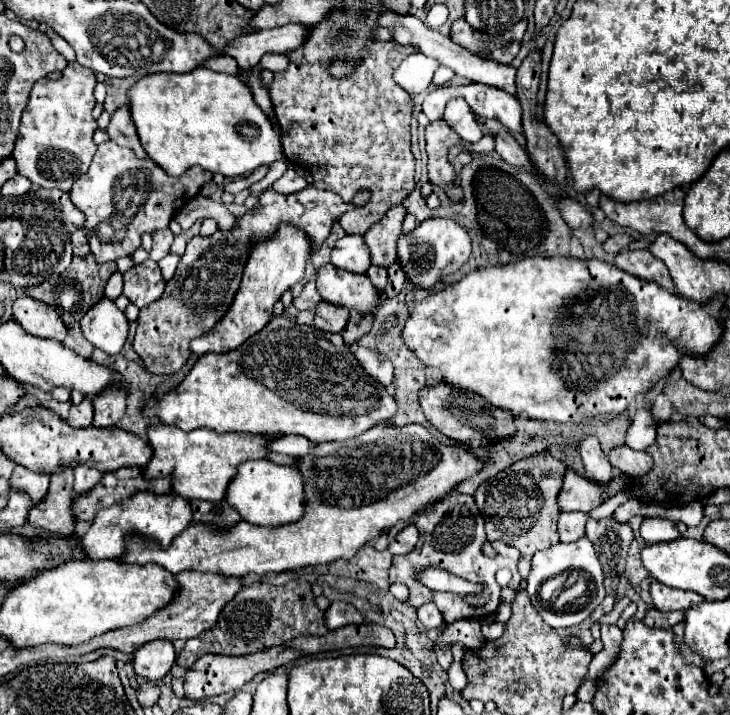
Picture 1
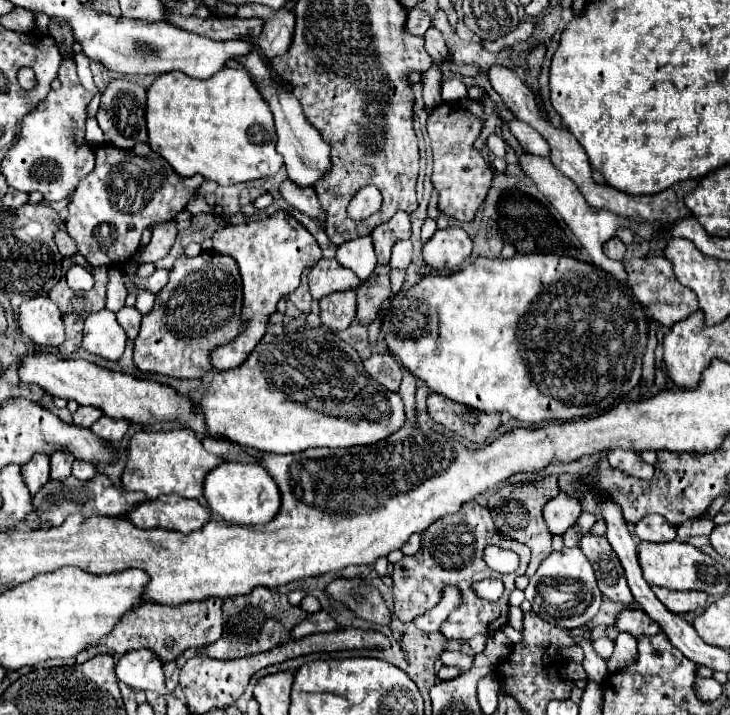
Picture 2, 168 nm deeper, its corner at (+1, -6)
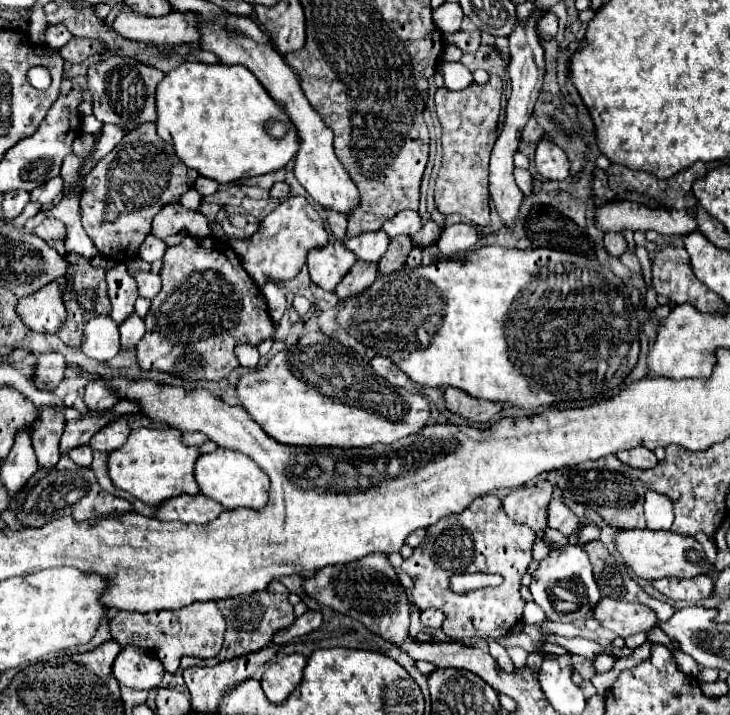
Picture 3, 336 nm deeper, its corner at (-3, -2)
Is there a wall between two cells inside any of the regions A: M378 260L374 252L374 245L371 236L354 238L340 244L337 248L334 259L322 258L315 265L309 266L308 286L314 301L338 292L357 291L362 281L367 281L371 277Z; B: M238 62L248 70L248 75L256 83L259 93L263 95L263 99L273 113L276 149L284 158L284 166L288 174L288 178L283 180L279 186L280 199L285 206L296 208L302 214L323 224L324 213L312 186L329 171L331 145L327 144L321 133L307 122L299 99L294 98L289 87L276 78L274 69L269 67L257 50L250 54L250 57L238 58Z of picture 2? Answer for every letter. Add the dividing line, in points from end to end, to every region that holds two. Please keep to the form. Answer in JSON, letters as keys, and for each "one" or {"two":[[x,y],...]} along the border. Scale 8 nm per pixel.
{"A":{"two":[[334,259],[350,269],[361,281]]},"B":{"two":[[288,178],[300,185],[309,185],[311,187]]}}

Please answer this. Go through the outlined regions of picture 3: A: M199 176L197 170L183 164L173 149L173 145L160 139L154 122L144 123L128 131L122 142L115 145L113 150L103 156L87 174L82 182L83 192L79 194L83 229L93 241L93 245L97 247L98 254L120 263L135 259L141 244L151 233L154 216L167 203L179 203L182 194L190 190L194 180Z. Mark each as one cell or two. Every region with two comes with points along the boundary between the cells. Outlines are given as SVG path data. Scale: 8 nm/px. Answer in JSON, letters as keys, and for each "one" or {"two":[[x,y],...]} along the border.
{"A":"one"}

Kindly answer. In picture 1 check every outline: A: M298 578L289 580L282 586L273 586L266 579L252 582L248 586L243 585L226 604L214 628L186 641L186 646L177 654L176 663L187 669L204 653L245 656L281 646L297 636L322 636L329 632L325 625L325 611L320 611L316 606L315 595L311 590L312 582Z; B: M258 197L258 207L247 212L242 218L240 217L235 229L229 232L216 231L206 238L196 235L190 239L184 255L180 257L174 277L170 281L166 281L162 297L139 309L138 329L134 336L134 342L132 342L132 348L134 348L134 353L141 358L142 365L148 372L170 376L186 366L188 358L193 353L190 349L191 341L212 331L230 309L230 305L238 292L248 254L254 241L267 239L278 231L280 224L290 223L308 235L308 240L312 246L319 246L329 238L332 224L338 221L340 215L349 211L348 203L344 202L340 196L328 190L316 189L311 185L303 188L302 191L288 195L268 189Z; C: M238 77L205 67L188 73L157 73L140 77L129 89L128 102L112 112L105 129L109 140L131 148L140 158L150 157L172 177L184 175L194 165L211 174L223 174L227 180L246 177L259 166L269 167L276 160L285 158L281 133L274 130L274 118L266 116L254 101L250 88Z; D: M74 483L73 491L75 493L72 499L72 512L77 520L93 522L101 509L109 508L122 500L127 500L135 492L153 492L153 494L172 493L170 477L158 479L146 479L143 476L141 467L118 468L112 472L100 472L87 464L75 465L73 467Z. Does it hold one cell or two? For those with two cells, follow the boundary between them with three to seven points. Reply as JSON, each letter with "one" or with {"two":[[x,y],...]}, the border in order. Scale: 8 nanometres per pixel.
{"A":"one","B":"one","C":{"two":[[128,102],[136,135],[148,156]]},"D":{"two":[[103,473],[90,490],[83,494],[75,495]]}}

